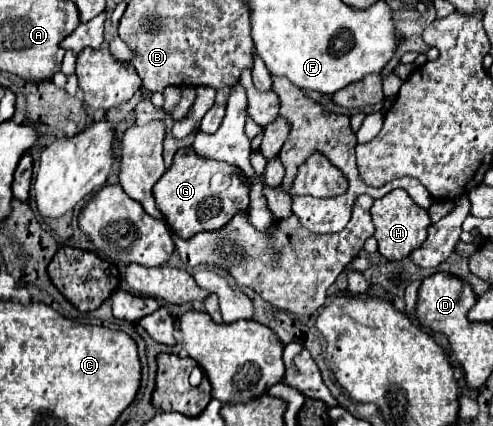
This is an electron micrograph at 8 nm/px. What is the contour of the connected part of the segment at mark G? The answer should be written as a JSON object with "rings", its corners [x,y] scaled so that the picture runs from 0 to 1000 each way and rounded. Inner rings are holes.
{"rings":[[[365,347],[353,362],[349,390],[312,437],[316,484],[365,559],[385,559],[410,540],[450,535],[483,493],[503,484],[503,455],[507,427],[491,418],[491,399],[483,399],[483,390],[426,371],[402,371],[394,347]]]}

